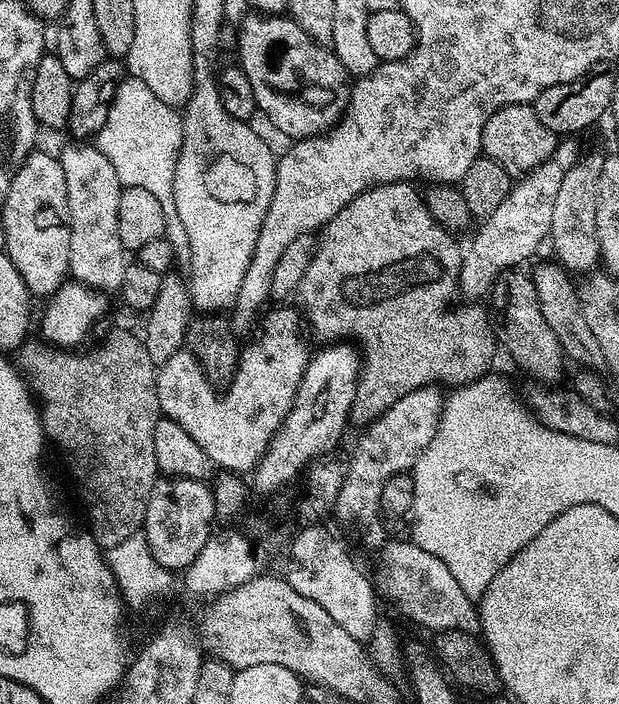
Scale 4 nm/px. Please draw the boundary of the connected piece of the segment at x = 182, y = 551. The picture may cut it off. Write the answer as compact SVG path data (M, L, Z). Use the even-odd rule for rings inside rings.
M160 478L157 479L146 506L142 535L162 567L188 570L213 535L212 522L216 519L212 489L205 481Z

